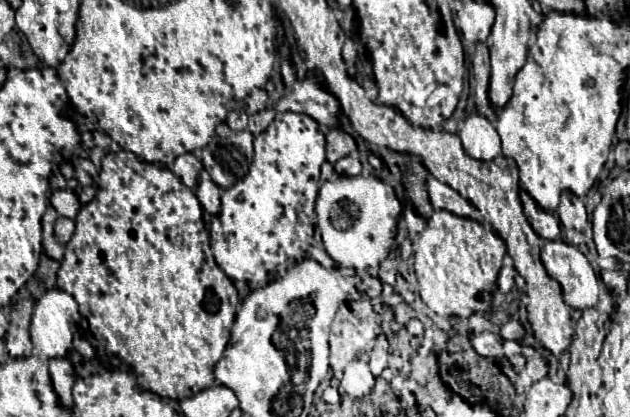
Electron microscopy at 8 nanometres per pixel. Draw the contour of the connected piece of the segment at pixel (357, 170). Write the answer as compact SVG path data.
M352 152L352 154L344 156L342 160L338 160L338 162L336 162L336 170L342 172L342 174L348 174L348 176L358 176L358 174L362 174L362 166L360 166L358 154Z

